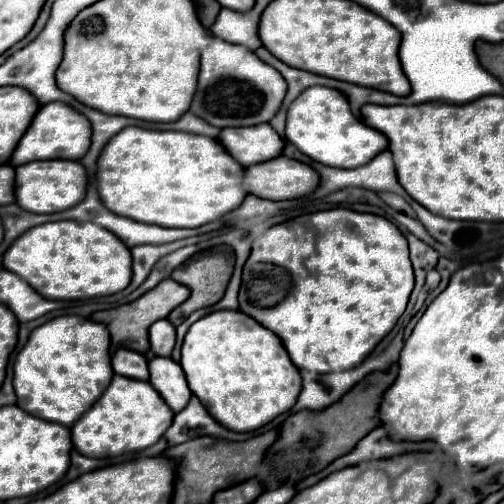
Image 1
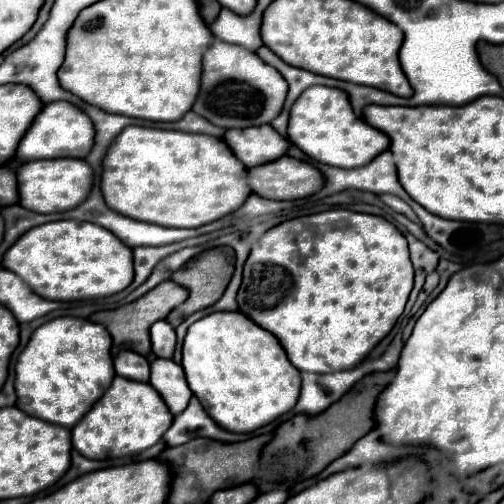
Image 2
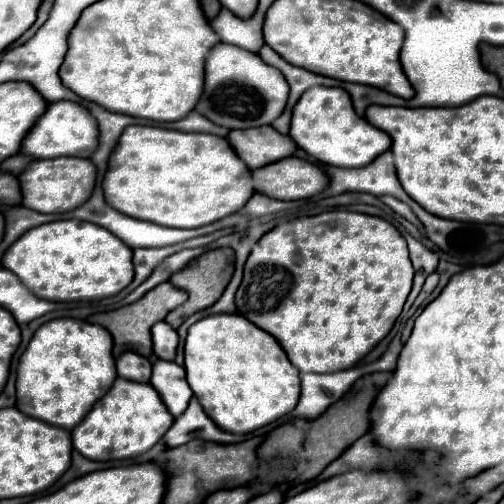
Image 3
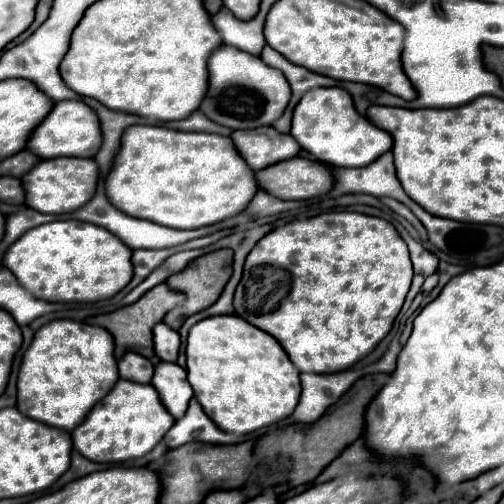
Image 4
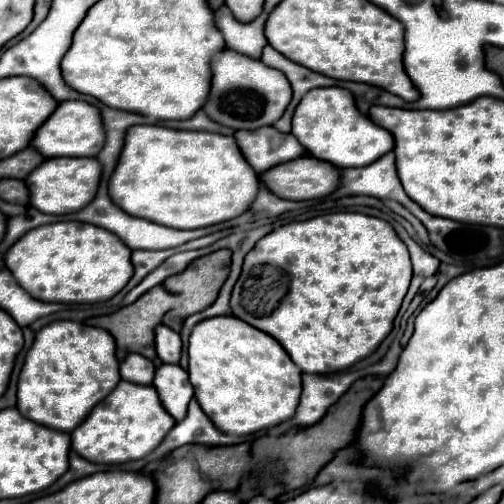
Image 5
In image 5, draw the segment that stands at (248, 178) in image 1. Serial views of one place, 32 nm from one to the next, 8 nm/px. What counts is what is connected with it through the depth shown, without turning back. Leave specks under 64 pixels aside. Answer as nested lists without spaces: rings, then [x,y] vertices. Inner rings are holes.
[[[304,156],[292,160],[292,164],[280,164],[280,168],[260,174],[260,178],[280,198],[308,200],[332,192],[340,182],[340,172],[328,162]]]

